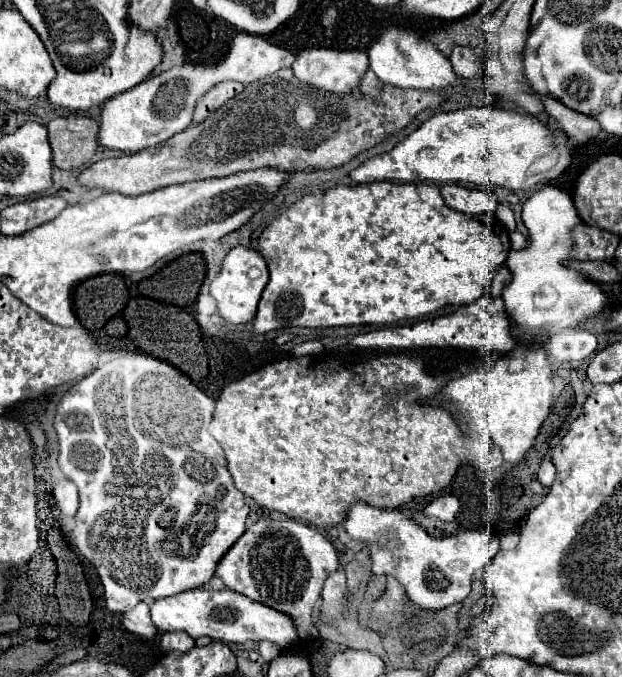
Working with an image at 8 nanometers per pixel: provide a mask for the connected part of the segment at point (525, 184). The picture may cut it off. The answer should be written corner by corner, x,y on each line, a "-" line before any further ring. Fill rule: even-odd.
462,108
456,112
436,112
426,122
418,126
412,134
408,134
394,150
388,154
380,154
358,166
350,172
352,182
378,182
378,180
402,180
402,182
434,182
456,183
472,182
478,186
502,186
512,192
530,190
538,182
546,182
558,178
564,168
570,164
570,150
566,148
566,134
558,130
550,130
540,124
536,118
520,114
516,110
504,108

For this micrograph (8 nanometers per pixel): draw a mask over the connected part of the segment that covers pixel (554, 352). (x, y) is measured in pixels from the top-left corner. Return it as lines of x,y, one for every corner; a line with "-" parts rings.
580,324
570,326
570,330
562,330
556,338
550,338
550,342
544,344
544,352
558,362
584,360
594,352
594,334

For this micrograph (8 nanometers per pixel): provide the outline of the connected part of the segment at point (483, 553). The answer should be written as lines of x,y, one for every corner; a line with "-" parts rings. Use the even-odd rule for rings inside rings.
352,502
346,510
344,530
368,544
372,572
394,576
420,608
440,610
464,600
470,594
470,580
476,570
484,570
500,550
499,538
488,530
473,529
432,536
400,508
376,508
366,502

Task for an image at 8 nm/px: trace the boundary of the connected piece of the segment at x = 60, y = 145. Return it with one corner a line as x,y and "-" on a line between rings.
88,116
54,118
48,124
48,138
54,152
54,166
62,170
84,168
98,150
98,122

